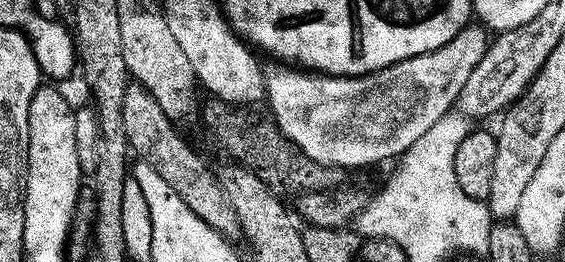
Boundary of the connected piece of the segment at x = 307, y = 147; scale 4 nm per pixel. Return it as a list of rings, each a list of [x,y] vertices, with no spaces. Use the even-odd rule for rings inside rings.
[[[482,26],[462,27],[457,37],[441,45],[438,52],[447,62],[447,71],[441,72],[439,79],[435,75],[429,76],[427,83],[423,83],[421,76],[407,71],[408,61],[397,61],[368,75],[303,73],[296,87],[290,87],[283,80],[281,72],[268,70],[265,91],[268,96],[279,91],[281,98],[291,102],[295,115],[278,120],[277,126],[279,132],[290,139],[303,154],[330,167],[346,168],[347,163],[354,159],[359,167],[371,167],[382,159],[394,160],[404,155],[409,145],[413,145],[417,137],[427,132],[440,113],[450,112],[456,106],[462,86],[469,79],[474,66],[481,61],[488,44],[488,32]],[[438,83],[440,87],[435,88]],[[319,107],[323,110],[320,115]],[[319,119],[323,122],[323,135],[319,135],[315,128]]]

